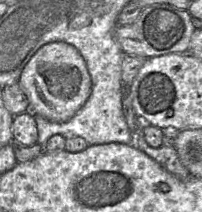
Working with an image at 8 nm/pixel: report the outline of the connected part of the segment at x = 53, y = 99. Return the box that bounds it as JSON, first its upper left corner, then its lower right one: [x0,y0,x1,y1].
[18,42,92,123]

